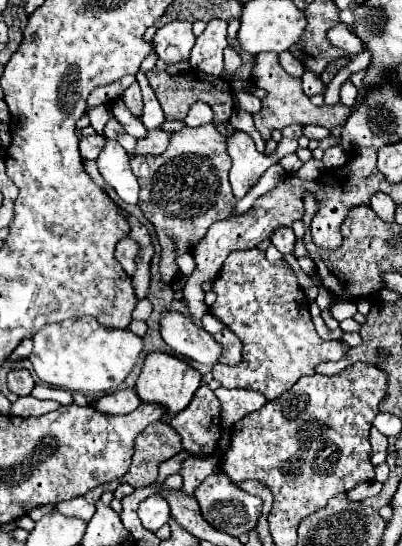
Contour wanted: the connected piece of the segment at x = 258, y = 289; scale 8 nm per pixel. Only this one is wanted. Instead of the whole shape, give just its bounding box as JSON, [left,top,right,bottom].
[211,248,349,400]

